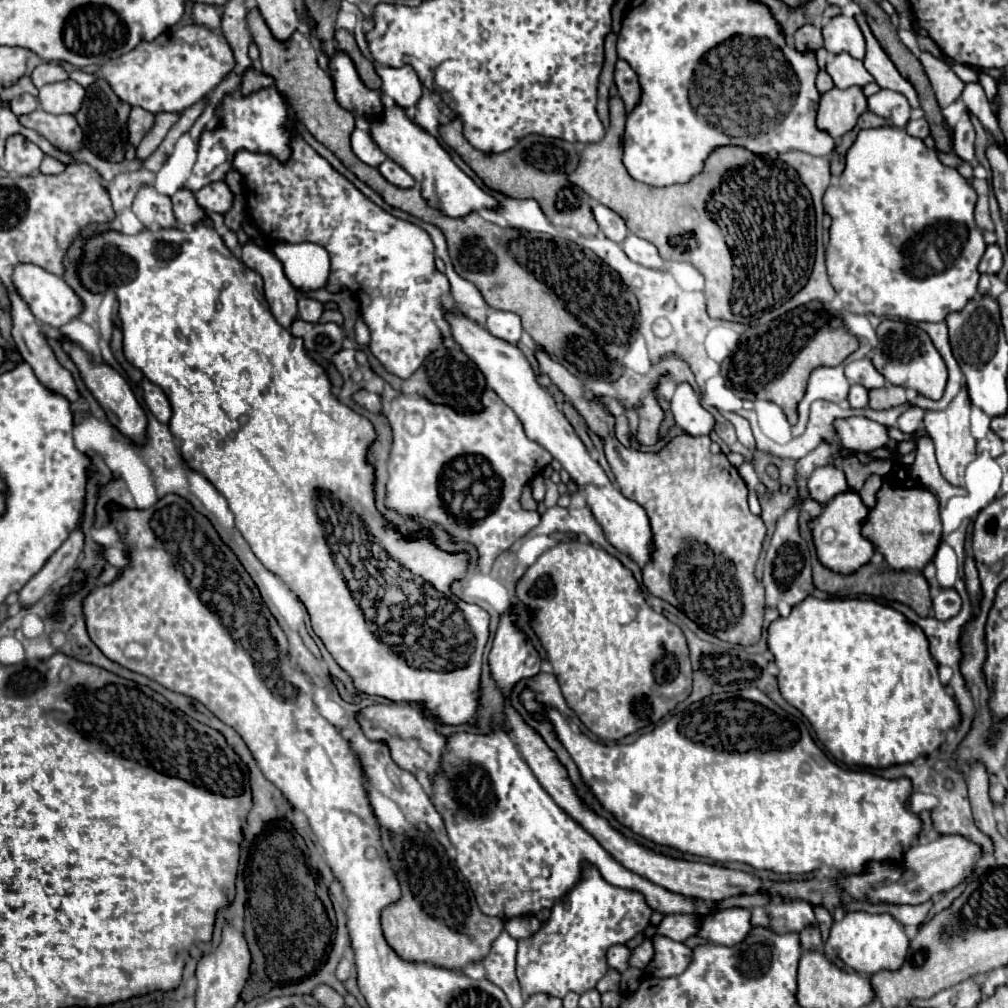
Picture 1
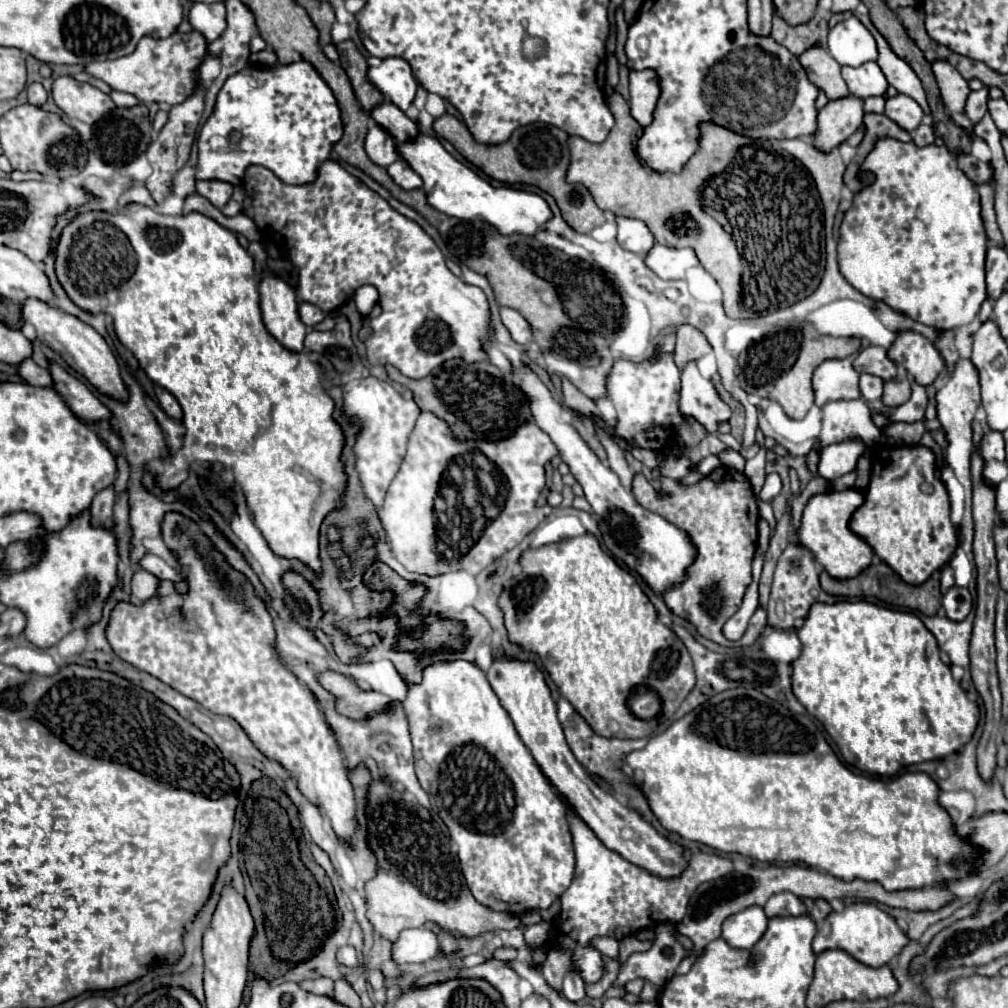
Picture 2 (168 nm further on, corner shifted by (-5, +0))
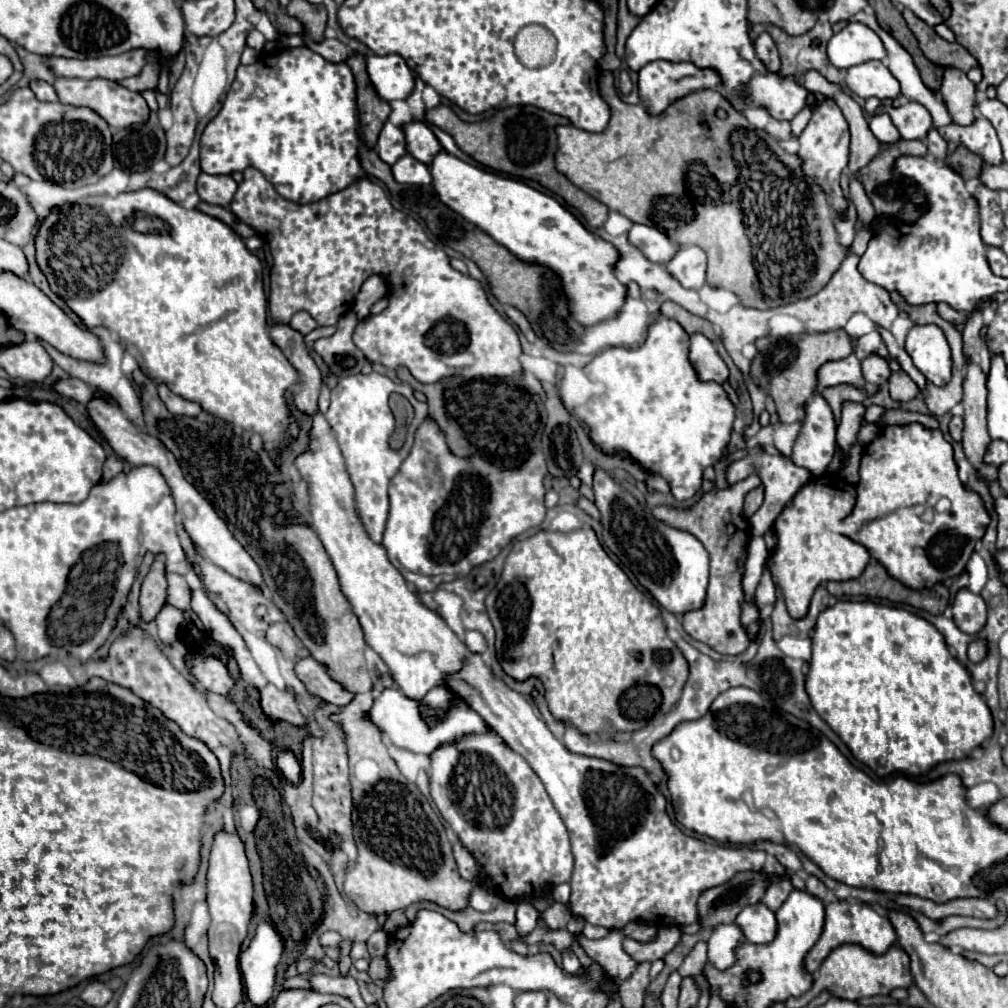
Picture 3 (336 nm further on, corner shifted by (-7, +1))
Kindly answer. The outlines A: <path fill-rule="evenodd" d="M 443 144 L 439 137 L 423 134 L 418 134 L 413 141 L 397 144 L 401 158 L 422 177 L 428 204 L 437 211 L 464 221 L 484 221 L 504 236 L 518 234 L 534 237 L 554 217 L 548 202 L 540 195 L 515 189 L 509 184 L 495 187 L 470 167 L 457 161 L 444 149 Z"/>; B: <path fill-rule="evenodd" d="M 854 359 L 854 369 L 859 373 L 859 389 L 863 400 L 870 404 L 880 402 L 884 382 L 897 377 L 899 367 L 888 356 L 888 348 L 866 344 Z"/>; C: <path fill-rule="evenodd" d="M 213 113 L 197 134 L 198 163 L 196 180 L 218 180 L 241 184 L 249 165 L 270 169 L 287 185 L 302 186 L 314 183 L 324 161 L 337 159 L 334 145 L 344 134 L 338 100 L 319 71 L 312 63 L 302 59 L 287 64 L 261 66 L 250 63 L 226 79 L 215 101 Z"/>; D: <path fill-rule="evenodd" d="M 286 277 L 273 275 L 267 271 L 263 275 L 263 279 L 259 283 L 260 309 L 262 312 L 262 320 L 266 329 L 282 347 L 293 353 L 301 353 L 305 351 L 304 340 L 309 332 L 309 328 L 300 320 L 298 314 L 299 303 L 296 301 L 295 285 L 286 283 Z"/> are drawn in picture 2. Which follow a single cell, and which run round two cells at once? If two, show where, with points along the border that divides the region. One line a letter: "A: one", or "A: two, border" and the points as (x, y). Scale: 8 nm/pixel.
A: one
B: two, border (859, 374), (869, 372), (876, 374), (885, 381)
C: one
D: one

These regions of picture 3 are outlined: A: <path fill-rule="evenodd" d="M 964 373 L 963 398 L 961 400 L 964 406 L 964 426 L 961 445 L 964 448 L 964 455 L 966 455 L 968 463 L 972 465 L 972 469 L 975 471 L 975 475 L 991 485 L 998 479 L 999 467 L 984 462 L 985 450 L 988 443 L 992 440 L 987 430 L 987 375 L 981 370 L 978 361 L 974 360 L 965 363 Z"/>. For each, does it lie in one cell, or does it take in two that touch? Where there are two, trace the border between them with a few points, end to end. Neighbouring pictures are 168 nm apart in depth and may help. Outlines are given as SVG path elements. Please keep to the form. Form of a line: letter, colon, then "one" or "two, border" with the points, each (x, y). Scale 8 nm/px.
A: one

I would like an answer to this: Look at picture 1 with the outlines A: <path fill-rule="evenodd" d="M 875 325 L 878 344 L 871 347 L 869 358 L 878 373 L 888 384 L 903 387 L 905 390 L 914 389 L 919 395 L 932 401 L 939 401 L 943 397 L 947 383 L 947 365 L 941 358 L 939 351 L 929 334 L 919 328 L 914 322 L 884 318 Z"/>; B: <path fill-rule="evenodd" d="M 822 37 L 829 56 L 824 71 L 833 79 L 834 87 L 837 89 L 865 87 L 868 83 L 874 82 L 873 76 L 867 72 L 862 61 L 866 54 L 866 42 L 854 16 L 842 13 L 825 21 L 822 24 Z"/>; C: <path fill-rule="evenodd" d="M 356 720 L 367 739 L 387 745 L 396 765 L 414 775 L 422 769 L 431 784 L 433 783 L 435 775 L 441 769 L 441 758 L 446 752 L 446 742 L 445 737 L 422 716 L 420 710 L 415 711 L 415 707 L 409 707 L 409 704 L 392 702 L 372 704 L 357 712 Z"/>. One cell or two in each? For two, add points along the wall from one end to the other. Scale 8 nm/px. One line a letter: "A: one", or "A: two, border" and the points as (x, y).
A: one
B: two, border (829, 57), (844, 51), (861, 60)
C: one

